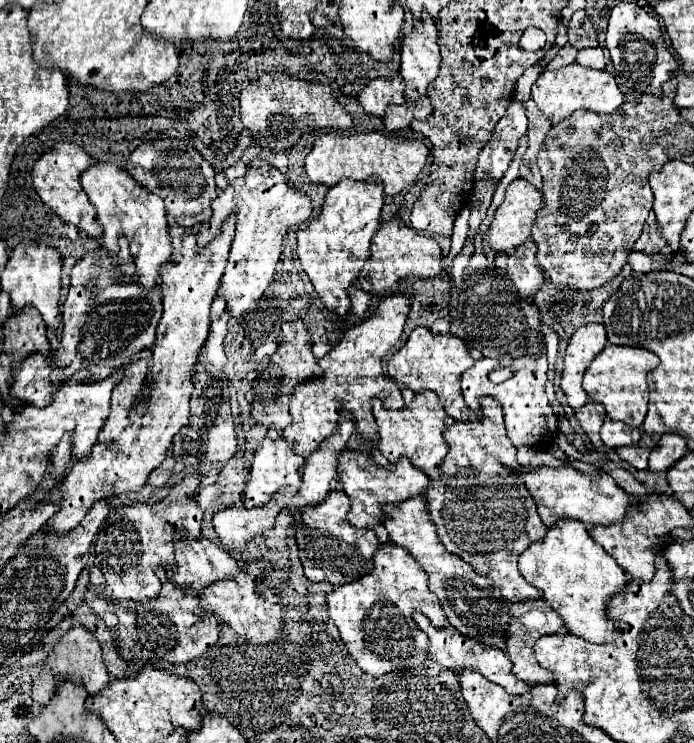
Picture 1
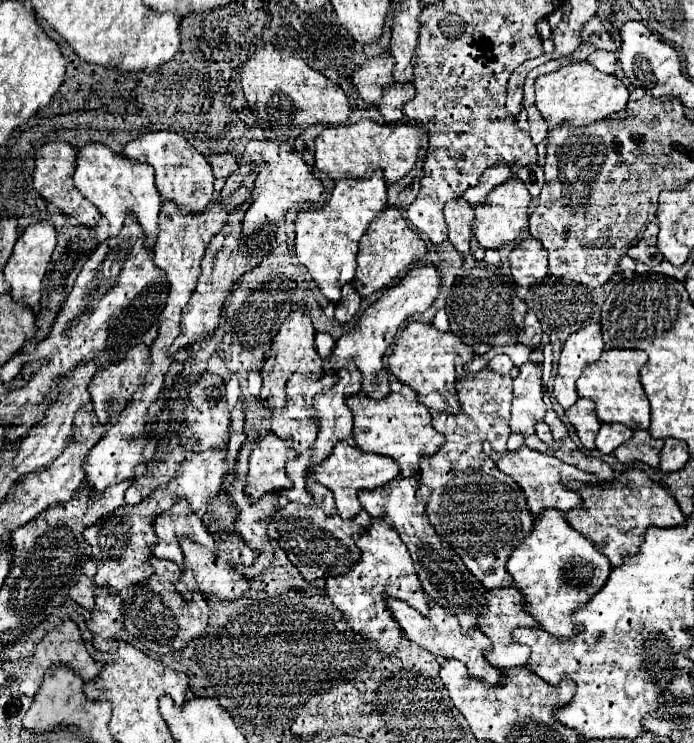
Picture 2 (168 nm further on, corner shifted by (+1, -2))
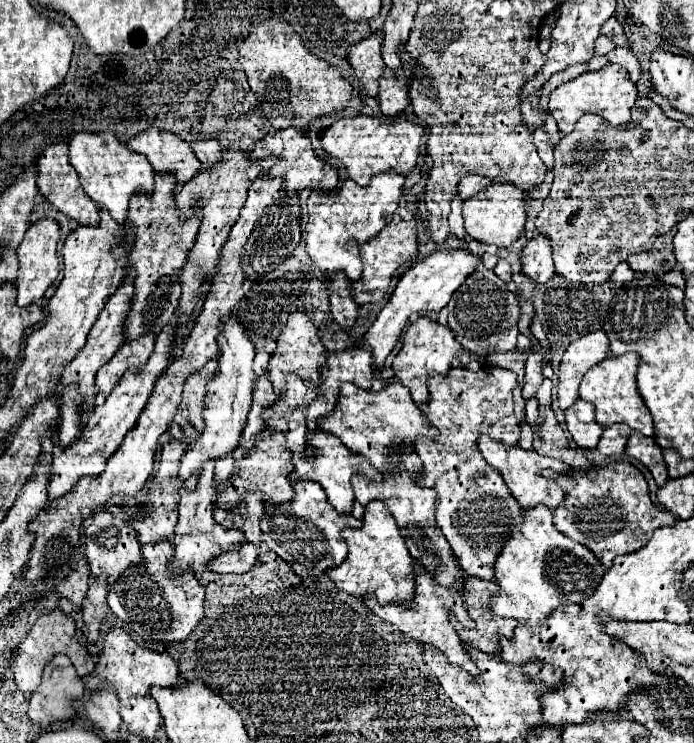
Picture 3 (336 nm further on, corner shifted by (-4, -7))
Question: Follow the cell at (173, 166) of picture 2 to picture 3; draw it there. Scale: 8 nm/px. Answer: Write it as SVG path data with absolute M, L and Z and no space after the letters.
M151 127L129 139L127 147L145 155L157 173L173 175L177 187L185 185L201 171L201 161L195 157L191 145L171 131Z

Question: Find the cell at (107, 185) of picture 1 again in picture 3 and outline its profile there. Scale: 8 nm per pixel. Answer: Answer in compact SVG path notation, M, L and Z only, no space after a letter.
M111 131L73 133L69 141L69 163L79 173L81 187L87 191L87 195L97 203L97 207L107 209L119 225L125 225L127 203L131 195L139 191L145 195L153 193L155 171L151 169L151 163L147 161L147 157L139 153L131 153L131 149L121 145Z

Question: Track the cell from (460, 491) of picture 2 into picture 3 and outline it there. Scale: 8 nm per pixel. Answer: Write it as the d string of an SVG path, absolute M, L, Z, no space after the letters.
M483 367L477 373L469 369L451 369L445 379L439 375L431 375L429 405L423 407L423 413L429 419L429 423L439 429L439 437L437 439L419 437L419 441L415 441L415 453L423 461L423 475L417 479L417 483L423 487L433 487L437 491L439 503L435 507L435 519L443 535L447 537L461 569L467 575L477 577L481 581L495 581L495 557L499 557L503 541L507 541L513 529L523 523L521 505L515 501L515 497L511 497L511 491L507 489L501 473L495 467L491 467L477 449L479 435L491 435L493 439L499 439L505 445L513 445L519 441L519 425L513 413L513 397L511 397L515 381L517 373L503 367Z

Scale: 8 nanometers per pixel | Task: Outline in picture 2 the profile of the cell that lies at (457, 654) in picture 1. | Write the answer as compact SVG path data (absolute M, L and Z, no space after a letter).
M388 598L386 600L386 606L388 610L392 612L392 618L398 622L400 630L412 640L416 642L418 646L422 646L424 650L428 650L430 654L434 654L438 660L446 660L446 658L456 658L460 662L466 664L468 668L468 674L476 680L482 680L482 682L488 682L488 684L500 684L502 682L502 674L490 666L490 662L486 662L484 658L484 652L490 650L490 640L478 630L478 628L472 628L470 632L464 632L456 614L452 614L450 610L444 610L438 602L432 602L430 600L430 612L428 616L422 616L418 610L410 608L406 602L400 602L400 600L394 600L394 598Z

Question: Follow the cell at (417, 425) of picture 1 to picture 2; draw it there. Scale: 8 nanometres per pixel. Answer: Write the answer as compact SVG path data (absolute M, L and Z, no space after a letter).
M406 390L402 394L390 392L382 400L372 400L372 398L362 398L358 394L346 396L346 406L354 414L354 432L352 438L356 446L362 452L368 454L380 454L392 458L400 474L404 478L410 478L418 472L418 460L422 454L434 454L436 448L444 444L444 436L432 428L432 416L424 404L416 400L416 394Z

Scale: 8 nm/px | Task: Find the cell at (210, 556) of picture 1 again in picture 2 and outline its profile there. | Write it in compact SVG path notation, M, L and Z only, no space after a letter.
M178 500L170 510L166 510L164 514L156 516L152 520L154 524L154 532L158 536L158 542L152 546L152 552L156 558L166 558L176 562L178 566L182 566L182 550L178 540L182 536L194 540L200 546L206 548L214 548L214 538L210 536L210 532L206 530L206 526L202 524L202 518L188 506L188 502Z

